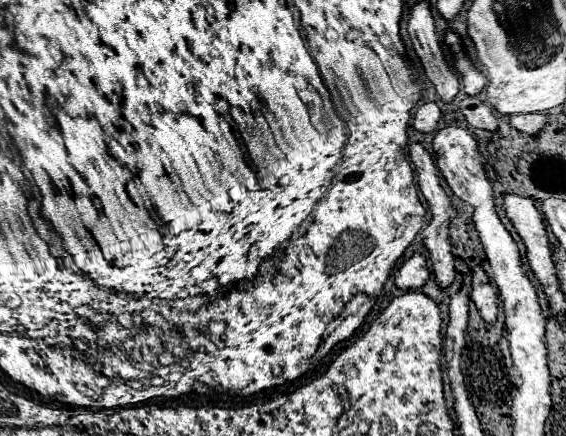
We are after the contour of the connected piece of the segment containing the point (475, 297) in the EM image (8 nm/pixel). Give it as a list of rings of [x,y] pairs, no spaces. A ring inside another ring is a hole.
[[[473,268],[473,292],[471,292],[471,300],[475,302],[481,318],[489,324],[493,324],[497,320],[497,312],[499,312],[499,304],[497,304],[497,292],[491,286],[487,274],[483,272],[483,268]]]

